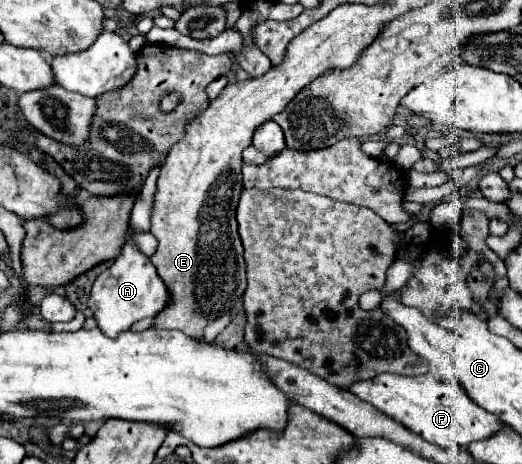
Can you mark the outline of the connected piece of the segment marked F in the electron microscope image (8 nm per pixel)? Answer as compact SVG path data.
M378 374L368 382L356 382L348 392L354 392L360 400L372 404L376 410L392 418L394 422L408 428L412 434L418 434L430 444L450 448L458 444L466 448L474 440L484 440L500 430L502 422L494 414L482 410L474 404L458 382L436 382L432 374L424 376L396 376L396 374Z

